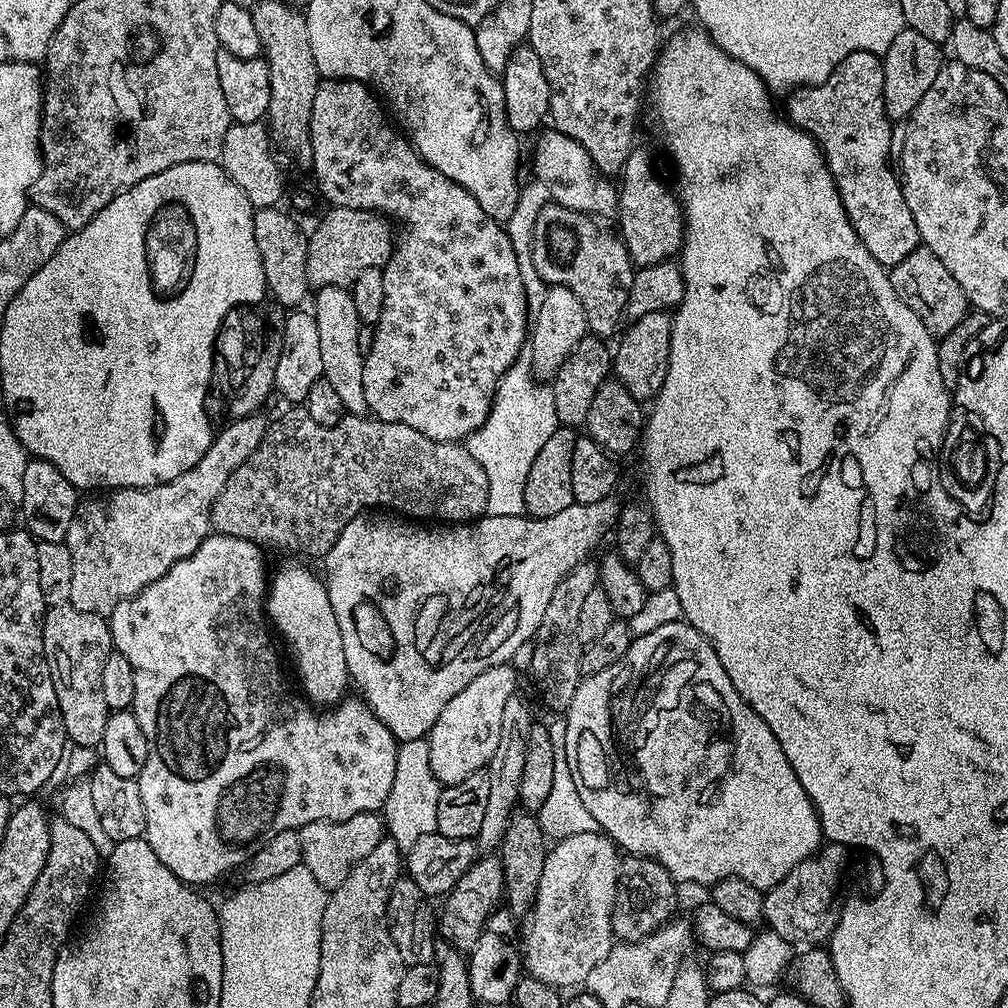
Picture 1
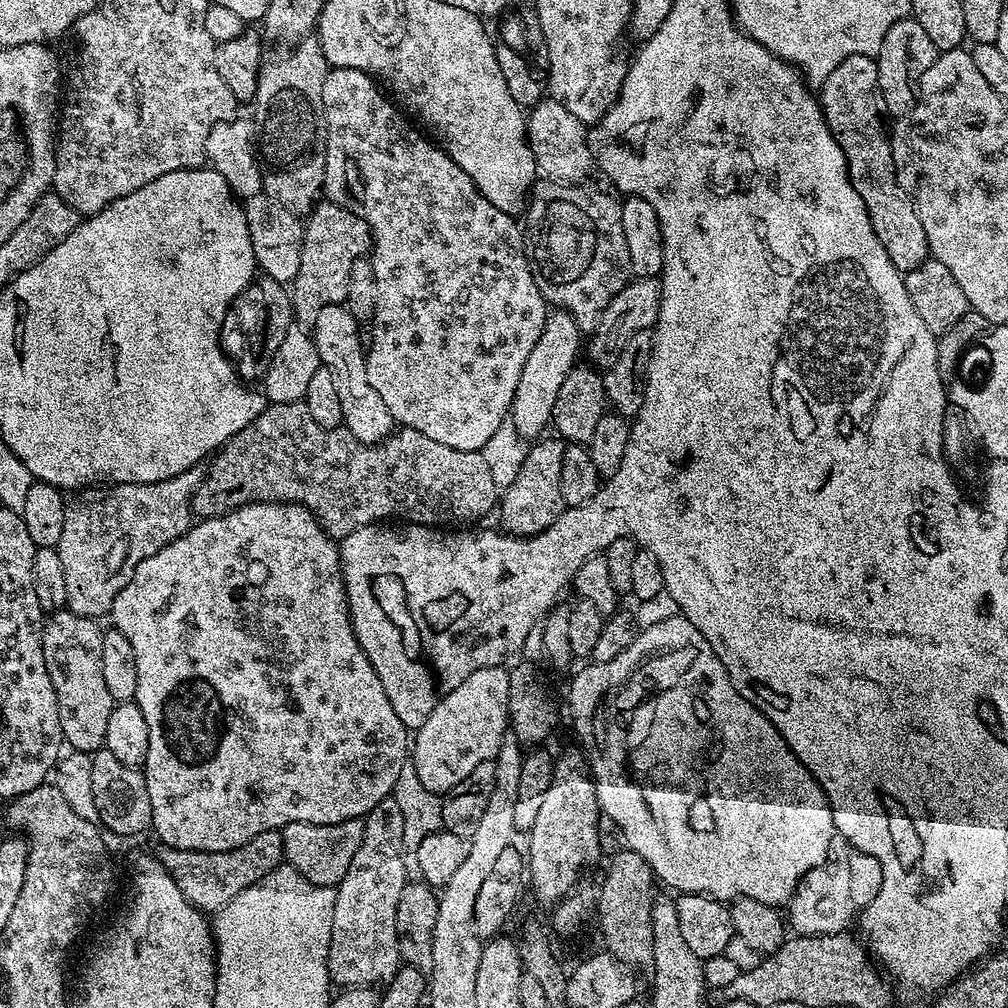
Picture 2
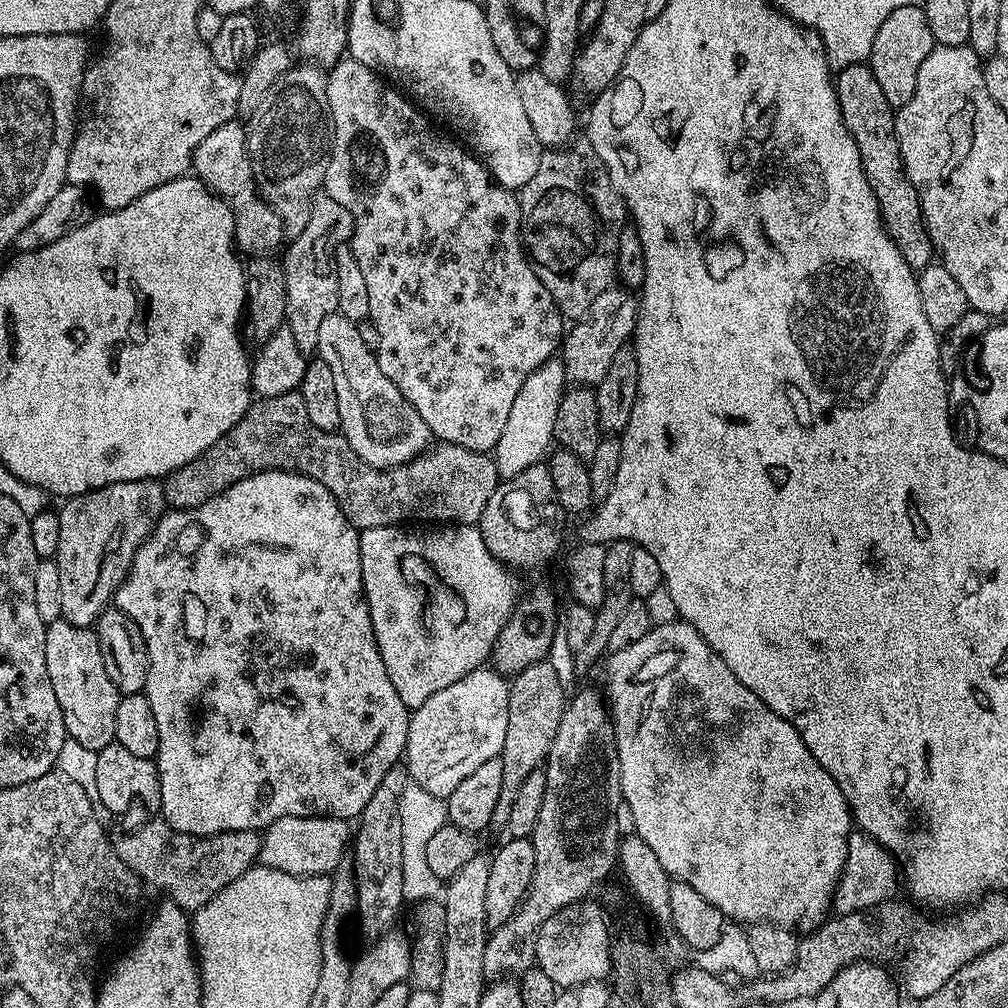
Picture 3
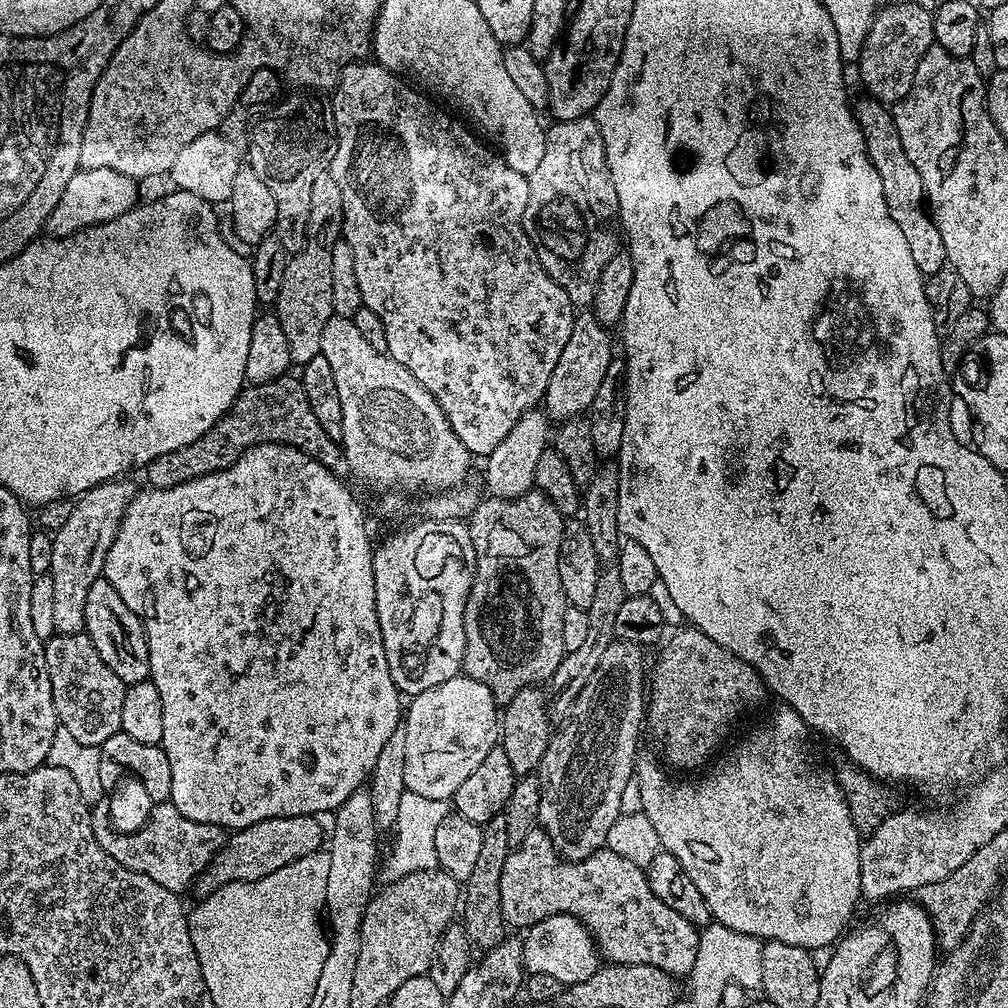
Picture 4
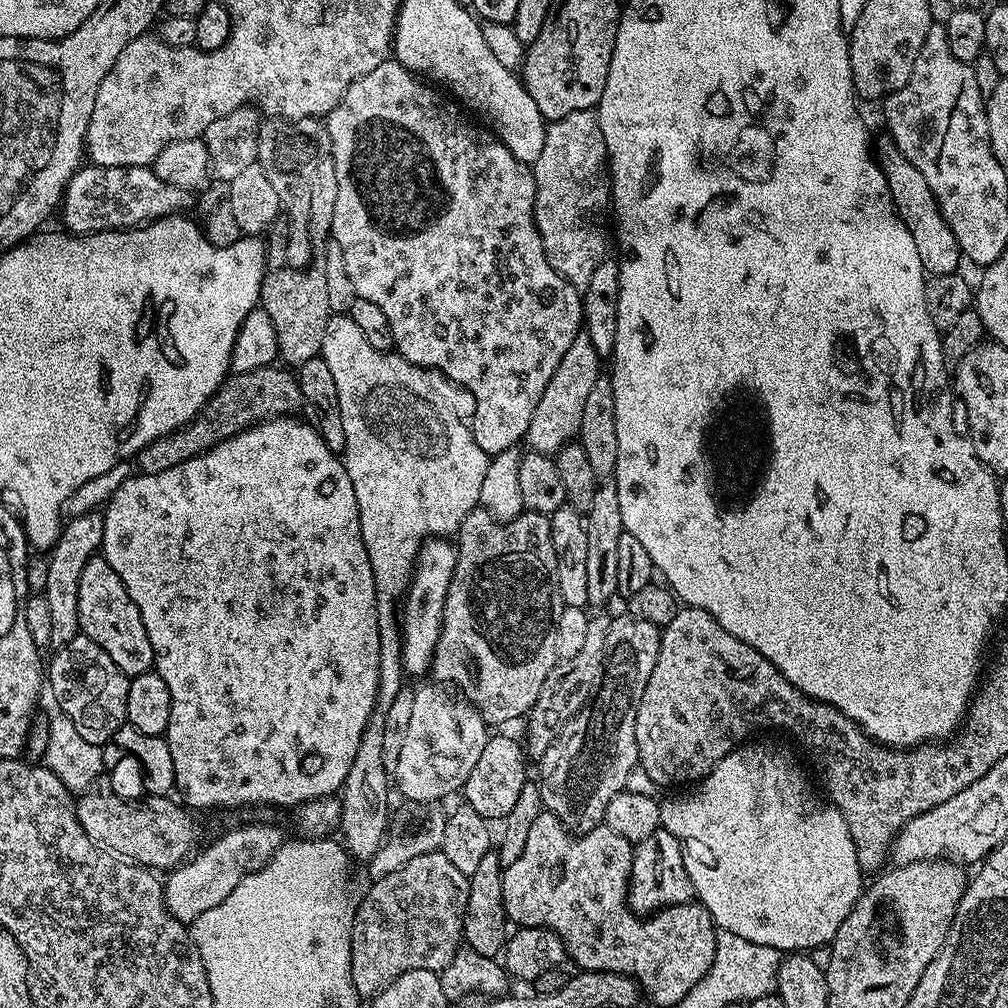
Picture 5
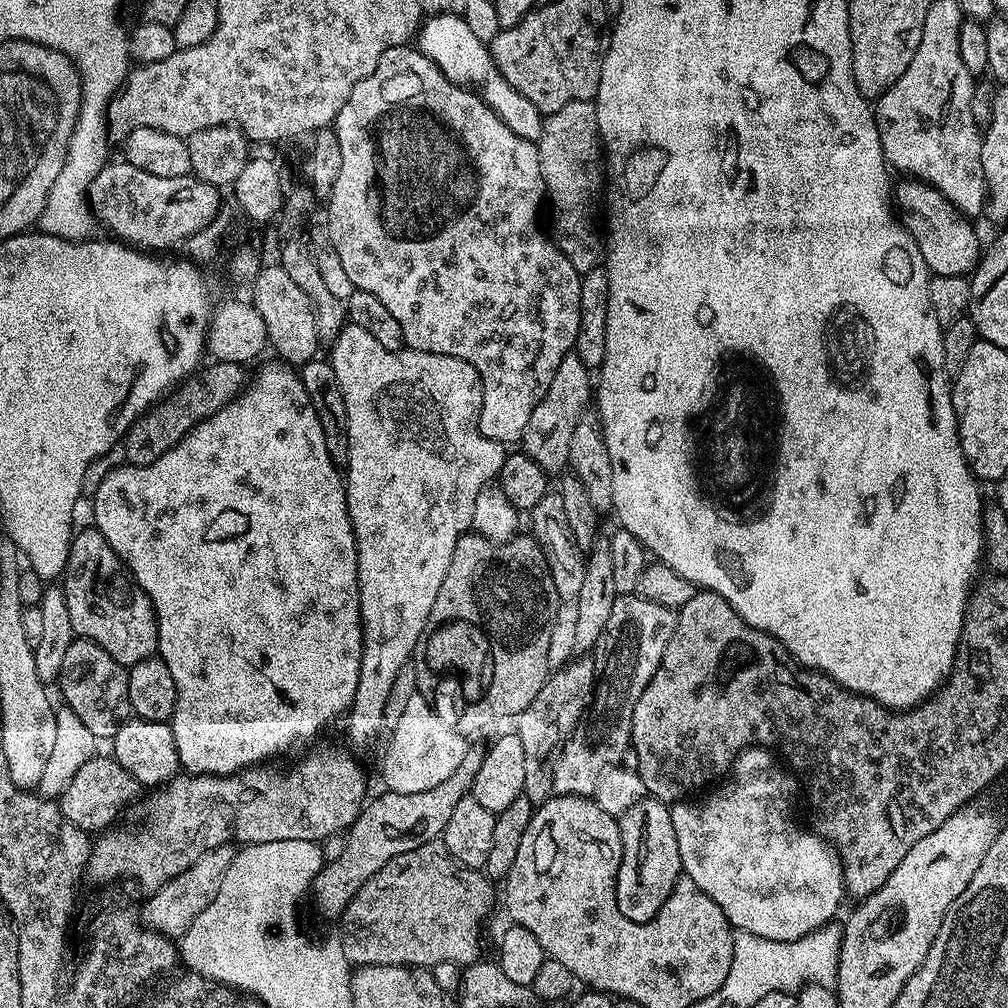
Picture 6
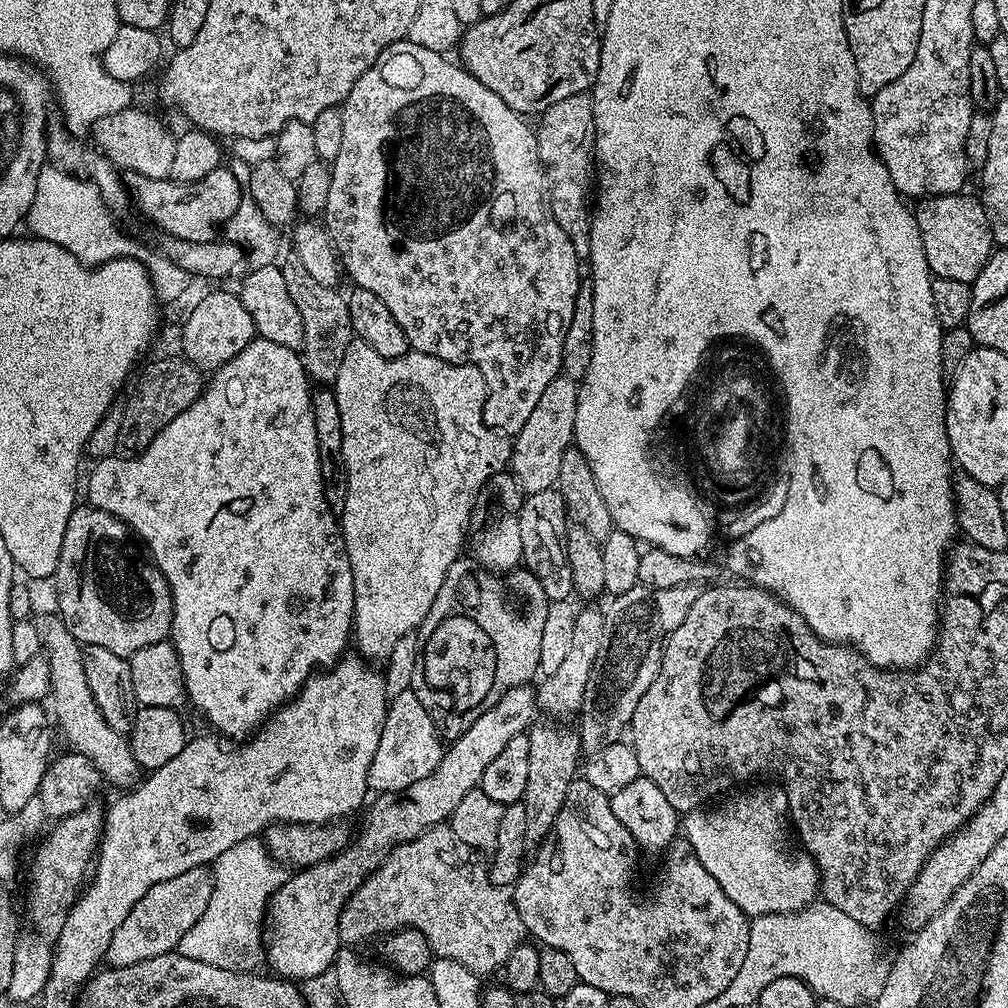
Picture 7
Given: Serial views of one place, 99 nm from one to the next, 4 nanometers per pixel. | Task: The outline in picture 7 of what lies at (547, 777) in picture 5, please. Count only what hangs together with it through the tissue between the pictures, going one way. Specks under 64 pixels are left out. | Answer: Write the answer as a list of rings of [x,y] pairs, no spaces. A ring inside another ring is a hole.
[[[696,584],[669,588],[637,586],[611,601],[612,605],[604,612],[602,646],[578,713],[581,745],[616,742],[623,732],[625,735],[638,701],[650,690],[650,682],[658,674],[669,634],[682,626],[682,618],[690,614],[690,606],[694,606],[700,593]]]

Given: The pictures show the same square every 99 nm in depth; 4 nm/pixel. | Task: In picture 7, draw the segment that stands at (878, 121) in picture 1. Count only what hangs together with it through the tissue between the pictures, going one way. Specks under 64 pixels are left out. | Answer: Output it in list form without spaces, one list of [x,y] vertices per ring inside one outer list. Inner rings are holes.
[[[975,195],[925,196],[915,205],[918,234],[922,234],[922,250],[926,250],[928,269],[935,278],[954,278],[954,282],[971,284],[982,274],[994,251],[992,231],[986,210]]]

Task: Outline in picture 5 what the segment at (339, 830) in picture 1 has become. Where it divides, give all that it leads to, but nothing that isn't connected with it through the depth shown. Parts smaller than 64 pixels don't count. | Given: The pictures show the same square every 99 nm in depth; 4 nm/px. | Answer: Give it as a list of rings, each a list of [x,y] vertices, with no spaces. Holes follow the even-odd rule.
[[[244,824],[222,833],[205,852],[197,851],[187,862],[167,873],[168,880],[166,876],[163,885],[168,912],[174,914],[174,918],[191,922],[198,918],[198,914],[214,910],[214,906],[218,906],[218,902],[222,902],[244,876],[262,870],[285,840],[286,836],[272,824]]]

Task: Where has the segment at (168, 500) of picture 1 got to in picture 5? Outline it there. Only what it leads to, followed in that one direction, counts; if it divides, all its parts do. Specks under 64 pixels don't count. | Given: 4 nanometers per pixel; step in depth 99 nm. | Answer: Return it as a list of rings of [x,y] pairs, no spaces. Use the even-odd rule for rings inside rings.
[[[99,511],[83,512],[71,517],[61,527],[60,536],[47,557],[46,586],[42,595],[50,606],[50,623],[52,624],[50,638],[53,649],[61,648],[76,636],[81,635],[78,618],[78,578],[82,578],[82,569],[86,567],[86,562],[90,562],[90,558],[97,555],[102,548],[103,515]]]

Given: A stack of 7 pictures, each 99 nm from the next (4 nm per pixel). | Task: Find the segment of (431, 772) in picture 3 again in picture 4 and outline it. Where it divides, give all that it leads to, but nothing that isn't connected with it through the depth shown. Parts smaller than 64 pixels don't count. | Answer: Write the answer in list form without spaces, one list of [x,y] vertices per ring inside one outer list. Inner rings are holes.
[[[463,674],[411,697],[402,720],[406,734],[405,789],[423,794],[425,798],[451,801],[458,786],[462,786],[482,763],[482,758],[497,747],[501,713],[490,688]]]

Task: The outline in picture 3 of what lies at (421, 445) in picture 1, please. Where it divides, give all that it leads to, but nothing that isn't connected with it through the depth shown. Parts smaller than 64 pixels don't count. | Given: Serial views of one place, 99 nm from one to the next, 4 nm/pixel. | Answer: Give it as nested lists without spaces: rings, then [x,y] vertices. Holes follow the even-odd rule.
[[[299,391],[265,396],[248,405],[246,414],[210,450],[198,454],[194,462],[186,462],[169,476],[163,477],[164,503],[169,509],[197,508],[210,498],[222,494],[234,482],[246,478],[255,472],[264,472],[267,468],[281,468],[287,472],[301,472],[303,476],[314,478],[334,494],[334,498],[344,511],[344,516],[358,530],[377,528],[378,526],[403,525],[404,520],[433,520],[436,526],[459,526],[462,524],[479,525],[482,510],[490,502],[496,485],[502,477],[496,468],[495,459],[487,452],[475,452],[466,446],[437,443],[424,449],[409,464],[399,464],[393,468],[375,468],[370,466],[348,445],[348,439],[339,431],[318,430],[306,414],[306,402],[302,402]]]

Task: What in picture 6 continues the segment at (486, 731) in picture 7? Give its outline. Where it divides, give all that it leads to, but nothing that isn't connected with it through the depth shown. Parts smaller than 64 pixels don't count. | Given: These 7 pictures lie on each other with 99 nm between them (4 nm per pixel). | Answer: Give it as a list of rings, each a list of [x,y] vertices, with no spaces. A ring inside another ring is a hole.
[[[469,750],[462,758],[462,766],[458,766],[458,770],[454,770],[454,774],[434,790],[426,790],[422,794],[398,794],[384,790],[377,800],[369,799],[358,819],[347,829],[344,853],[337,860],[329,859],[324,871],[316,878],[314,897],[317,910],[324,916],[343,917],[348,904],[371,876],[383,872],[386,865],[402,854],[439,841],[446,822],[450,822],[454,806],[458,806],[460,799],[471,789],[481,759],[479,751]]]

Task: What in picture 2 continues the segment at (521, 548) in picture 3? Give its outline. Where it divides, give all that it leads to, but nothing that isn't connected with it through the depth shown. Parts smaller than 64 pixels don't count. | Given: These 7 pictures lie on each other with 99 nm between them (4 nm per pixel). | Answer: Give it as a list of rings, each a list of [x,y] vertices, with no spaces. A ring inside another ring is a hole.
[[[559,438],[544,439],[537,439],[529,447],[518,470],[518,478],[514,478],[514,482],[510,482],[510,486],[503,489],[499,497],[498,513],[504,523],[503,531],[509,536],[533,536],[546,530],[563,514],[566,507],[562,498],[562,454],[565,441]]]

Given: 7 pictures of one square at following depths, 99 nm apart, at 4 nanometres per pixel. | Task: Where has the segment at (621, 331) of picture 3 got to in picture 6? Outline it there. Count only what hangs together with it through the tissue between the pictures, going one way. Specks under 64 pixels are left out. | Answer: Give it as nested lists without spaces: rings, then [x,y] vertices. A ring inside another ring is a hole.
[[[570,354],[558,362],[558,370],[554,374],[554,382],[550,382],[550,390],[534,406],[534,414],[530,414],[530,422],[524,431],[522,451],[542,470],[549,474],[560,474],[568,468],[570,458],[570,438],[574,438],[574,426],[578,426],[578,418],[589,407],[594,396],[594,384],[590,379],[590,370],[582,366],[582,360]]]

